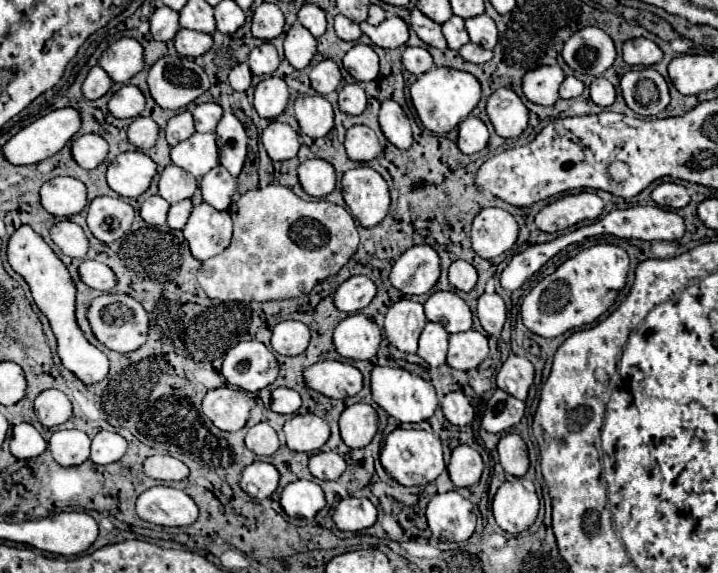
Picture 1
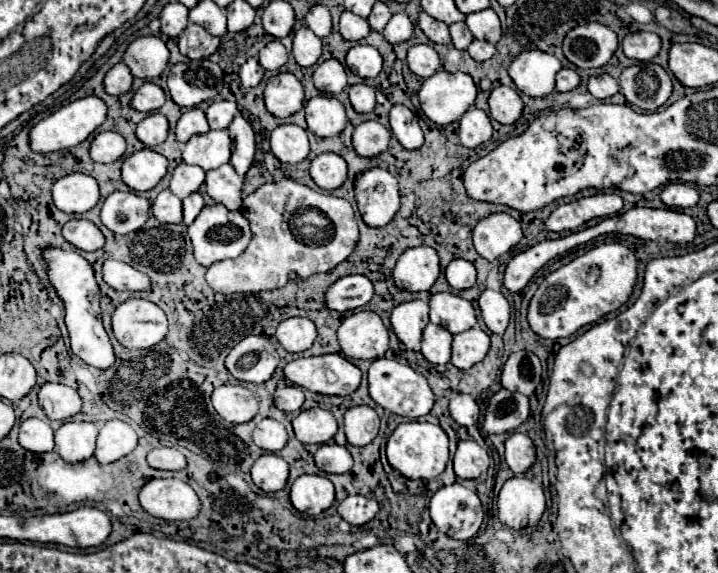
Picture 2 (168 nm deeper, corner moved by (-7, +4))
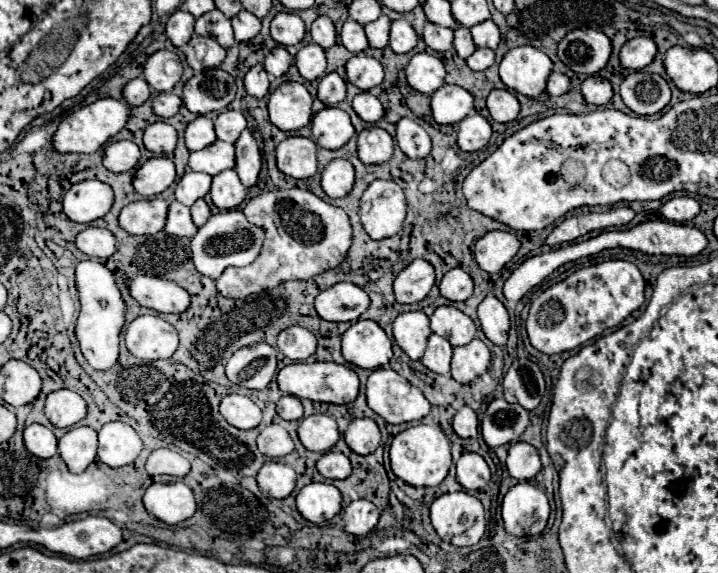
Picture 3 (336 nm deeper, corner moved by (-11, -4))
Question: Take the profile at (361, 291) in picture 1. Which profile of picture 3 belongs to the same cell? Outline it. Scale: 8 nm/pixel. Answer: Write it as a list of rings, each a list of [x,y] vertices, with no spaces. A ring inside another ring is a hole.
[[[340,282],[316,298],[316,312],[328,322],[358,320],[370,306],[370,296],[356,284]]]

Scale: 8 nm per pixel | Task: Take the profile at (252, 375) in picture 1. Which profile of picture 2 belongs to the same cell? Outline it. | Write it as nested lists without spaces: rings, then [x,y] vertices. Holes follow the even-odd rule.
[[[246,336],[226,356],[226,368],[236,380],[264,384],[278,366],[278,352],[264,336]]]

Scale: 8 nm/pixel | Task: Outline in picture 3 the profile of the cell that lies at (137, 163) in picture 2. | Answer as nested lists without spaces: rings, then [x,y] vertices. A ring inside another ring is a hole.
[[[154,156],[134,172],[134,190],[142,196],[156,196],[176,180],[176,170],[170,158]]]

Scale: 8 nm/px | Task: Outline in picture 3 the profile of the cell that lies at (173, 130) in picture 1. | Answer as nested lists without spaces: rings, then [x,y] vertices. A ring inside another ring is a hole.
[[[198,116],[196,120],[192,120],[188,124],[188,128],[184,132],[184,138],[186,138],[186,146],[188,146],[190,152],[210,146],[216,140],[212,120],[208,116]]]

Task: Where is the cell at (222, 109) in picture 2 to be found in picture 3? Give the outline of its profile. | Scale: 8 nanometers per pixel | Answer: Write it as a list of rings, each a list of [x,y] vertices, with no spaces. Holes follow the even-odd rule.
[[[224,110],[214,118],[216,136],[224,142],[236,142],[240,132],[246,128],[246,118],[238,110]]]

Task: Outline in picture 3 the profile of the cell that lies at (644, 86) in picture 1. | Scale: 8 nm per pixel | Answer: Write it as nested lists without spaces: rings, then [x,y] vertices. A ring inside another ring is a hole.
[[[632,72],[620,84],[624,104],[638,116],[654,116],[670,102],[670,86],[660,74]]]

